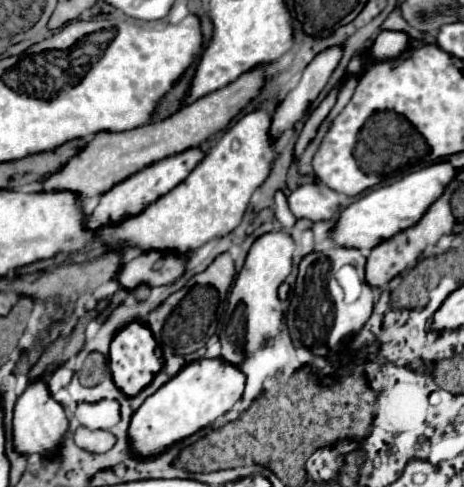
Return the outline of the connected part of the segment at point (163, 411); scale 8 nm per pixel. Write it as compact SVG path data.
M202 358L186 364L174 378L160 386L134 412L130 422L130 440L138 456L158 454L182 438L192 436L200 428L212 424L218 416L228 412L244 392L246 374L242 368L222 358Z

